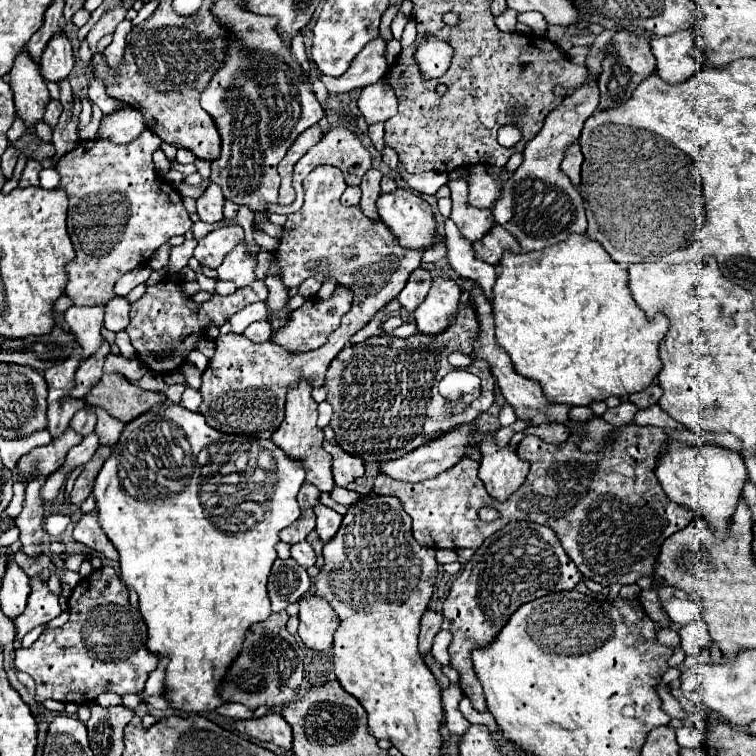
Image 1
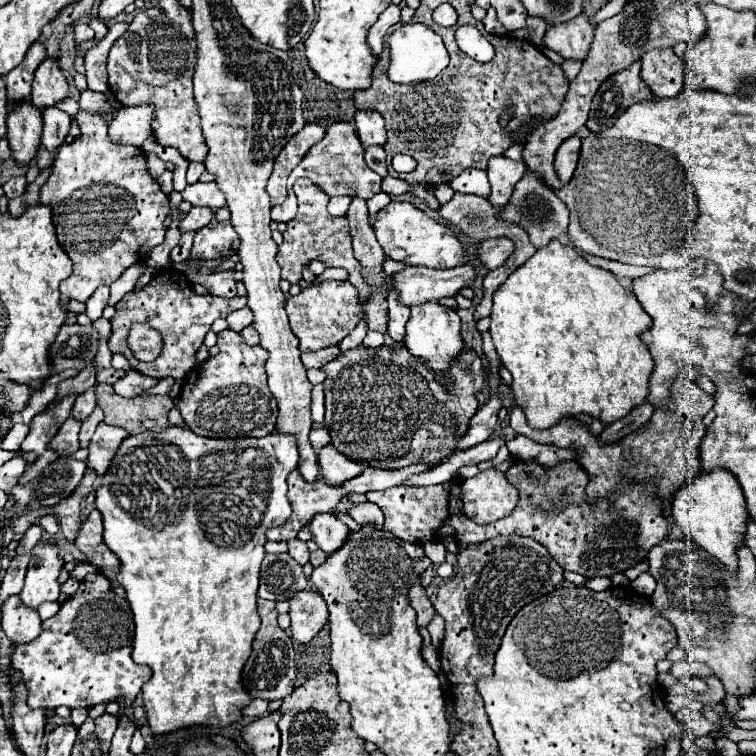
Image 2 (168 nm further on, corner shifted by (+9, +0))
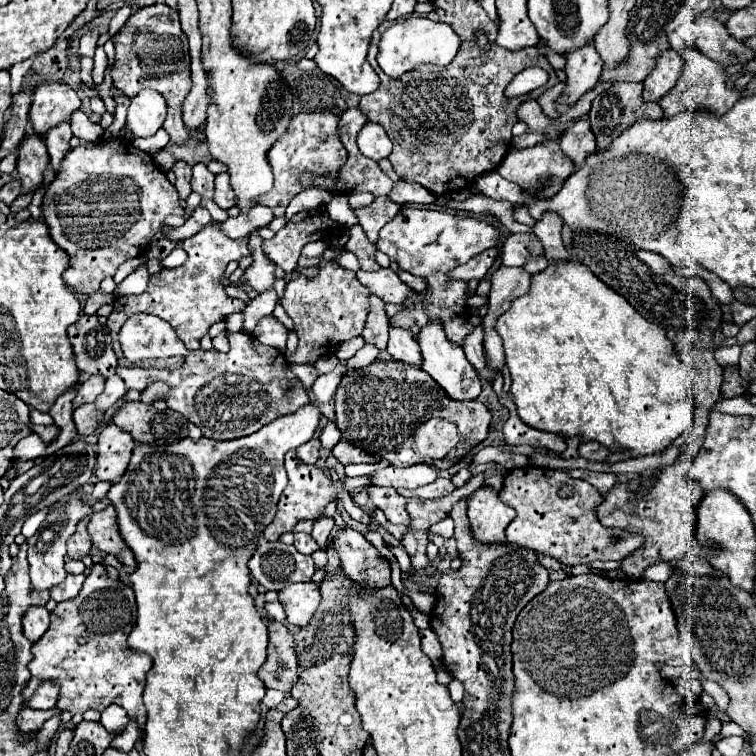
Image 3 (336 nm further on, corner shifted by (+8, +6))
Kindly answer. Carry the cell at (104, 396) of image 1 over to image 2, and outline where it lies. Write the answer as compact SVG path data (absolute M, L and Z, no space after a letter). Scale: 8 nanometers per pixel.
M98 383L96 385L98 405L104 411L104 423L122 427L130 435L138 435L144 431L158 433L166 429L168 413L174 407L174 399L168 395L144 395L144 397L120 397L112 385Z

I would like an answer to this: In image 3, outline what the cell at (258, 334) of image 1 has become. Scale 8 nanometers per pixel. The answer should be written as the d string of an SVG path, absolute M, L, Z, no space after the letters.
M273 315L263 317L253 331L253 337L265 345L271 345L279 351L285 351L285 341L287 341L287 329L283 323L279 323Z

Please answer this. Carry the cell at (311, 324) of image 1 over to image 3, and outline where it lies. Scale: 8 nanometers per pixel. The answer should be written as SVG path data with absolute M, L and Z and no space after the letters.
M329 261L317 277L299 277L287 283L281 299L283 309L295 323L299 335L299 347L287 357L289 363L315 363L321 355L333 353L335 347L355 335L361 335L363 323L369 313L369 289L359 283L353 271Z

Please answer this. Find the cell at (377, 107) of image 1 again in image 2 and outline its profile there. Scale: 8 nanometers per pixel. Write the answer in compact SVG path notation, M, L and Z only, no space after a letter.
M356 111L356 131L362 149L368 149L372 145L382 147L386 143L384 117L376 111Z

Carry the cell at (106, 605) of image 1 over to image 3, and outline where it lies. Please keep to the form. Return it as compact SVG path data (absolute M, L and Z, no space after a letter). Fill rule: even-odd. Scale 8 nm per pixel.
M101 563L93 565L79 595L75 599L57 603L55 611L51 611L51 625L47 633L33 643L31 647L33 659L27 665L31 671L31 679L23 689L25 701L37 691L41 683L51 681L51 683L57 683L59 687L57 709L71 711L71 713L85 713L87 709L103 711L107 705L117 703L127 711L129 717L141 723L141 735L143 735L145 707L143 707L141 695L145 687L145 675L153 667L153 661L149 655L127 649L127 643L125 643L127 629L133 621L131 607L127 607L125 611L121 609L109 611L111 617L107 617L103 625L101 609L107 605L117 607L119 603L135 603L131 587L121 581L111 581ZM79 637L87 639L85 645L77 643Z

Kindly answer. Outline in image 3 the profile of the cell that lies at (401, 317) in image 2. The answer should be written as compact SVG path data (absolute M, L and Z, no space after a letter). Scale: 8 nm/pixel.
M389 325L389 343L387 351L397 361L409 361L411 365L419 365L419 345L415 345L415 339L409 329Z

